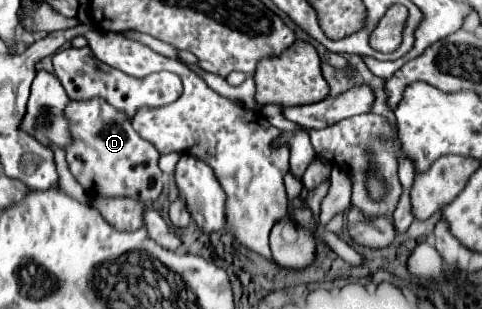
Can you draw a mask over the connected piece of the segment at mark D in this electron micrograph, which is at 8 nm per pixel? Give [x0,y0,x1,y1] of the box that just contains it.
[65,99,163,205]

